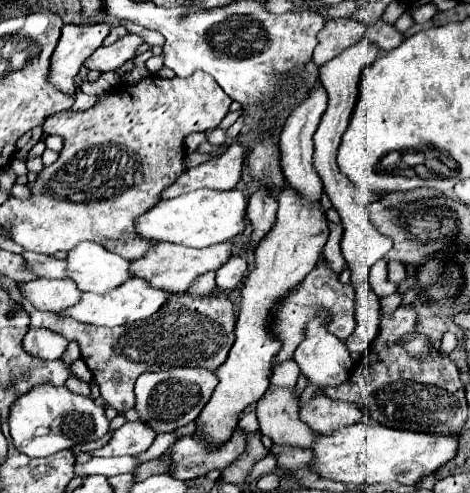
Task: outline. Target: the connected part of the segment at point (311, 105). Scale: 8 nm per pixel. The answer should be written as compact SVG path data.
M318 81L316 87L308 93L308 97L304 101L300 101L296 105L296 109L290 113L290 117L286 119L284 131L280 135L280 149L282 149L282 167L286 173L286 181L290 183L290 187L296 189L296 193L302 193L302 197L306 197L308 201L320 201L322 199L322 181L312 165L312 153L314 153L314 145L312 145L312 135L318 129L318 123L326 111L326 91L322 89L322 83Z

